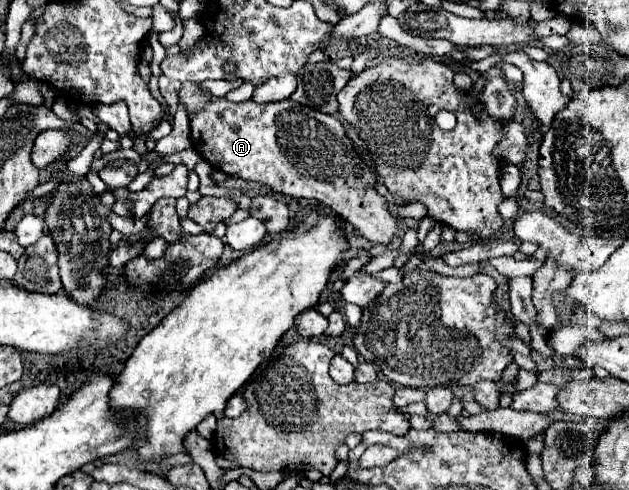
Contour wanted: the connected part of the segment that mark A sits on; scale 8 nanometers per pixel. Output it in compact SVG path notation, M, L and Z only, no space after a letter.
M211 97L203 111L189 113L189 121L193 149L215 169L231 177L263 183L295 199L325 203L367 241L391 243L397 219L387 211L385 197L373 191L373 169L359 159L335 117L291 99L277 103L233 103L227 97Z

